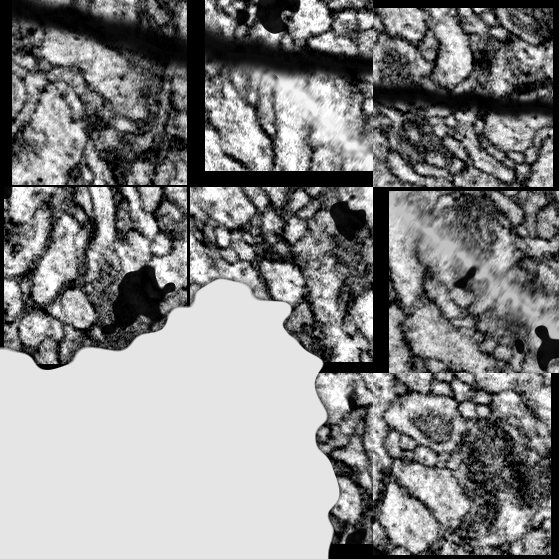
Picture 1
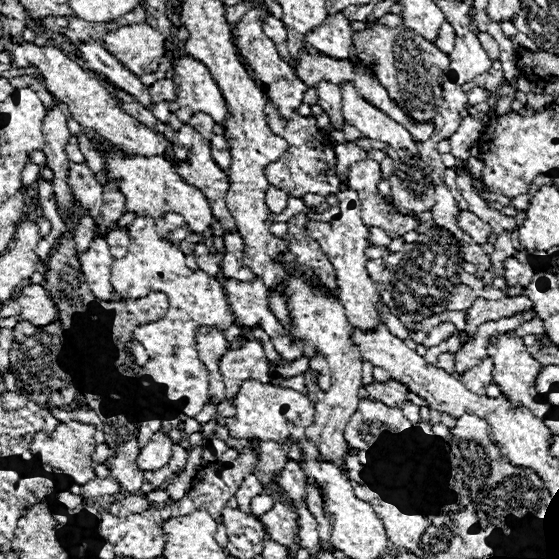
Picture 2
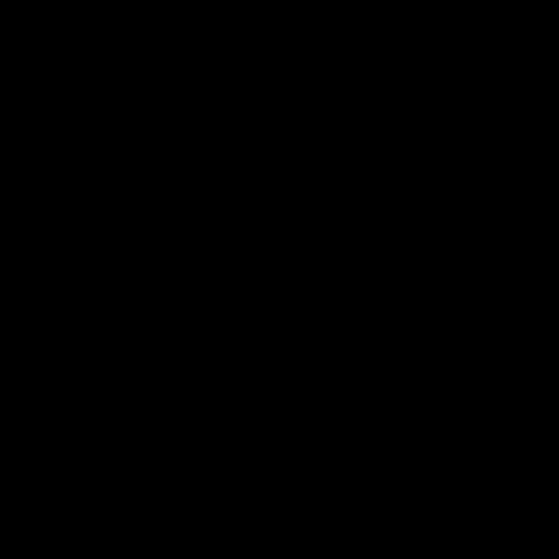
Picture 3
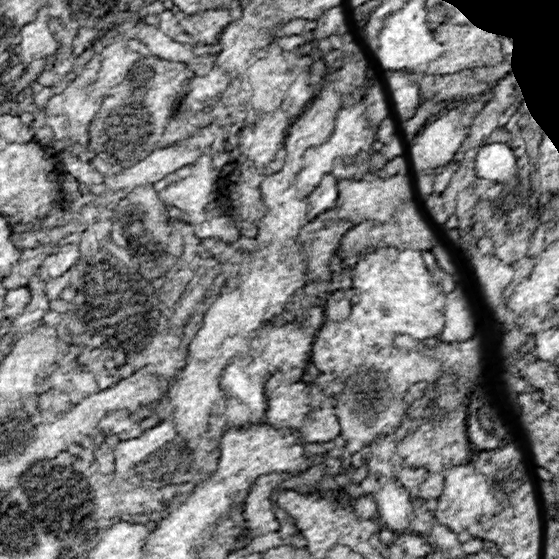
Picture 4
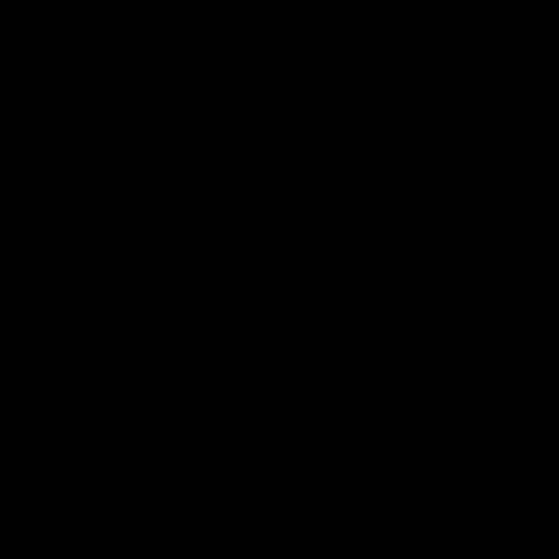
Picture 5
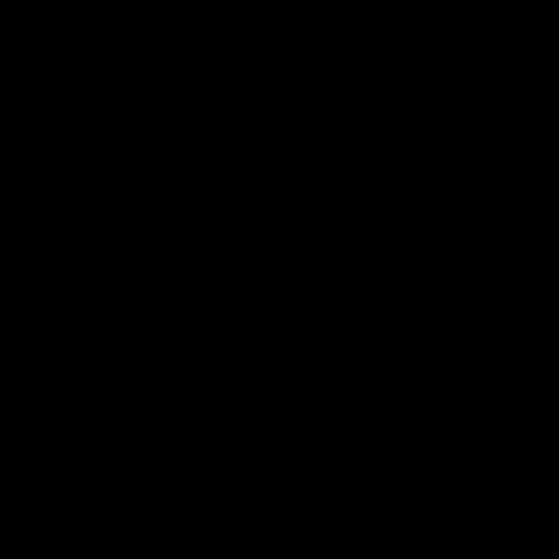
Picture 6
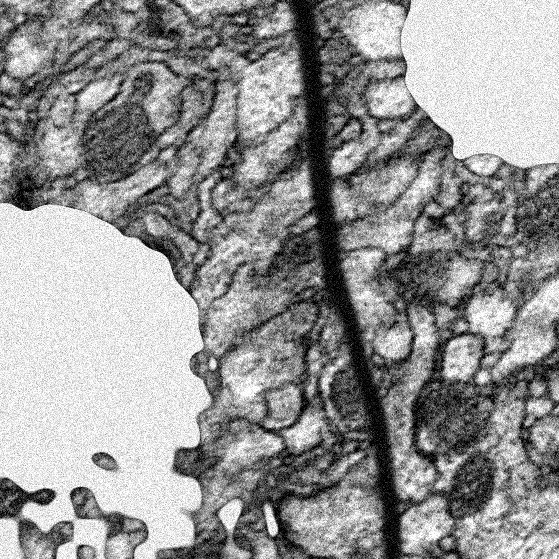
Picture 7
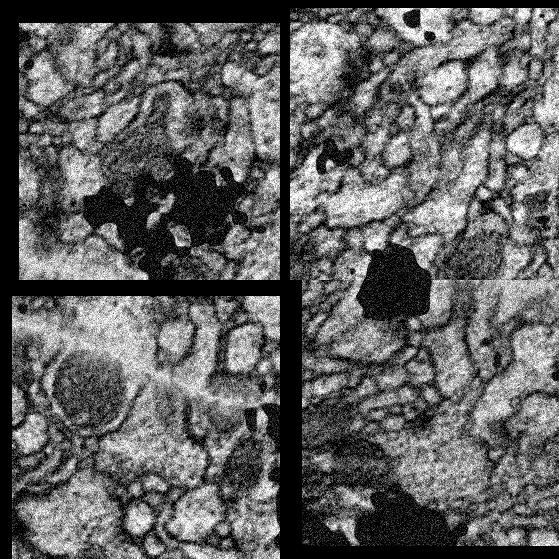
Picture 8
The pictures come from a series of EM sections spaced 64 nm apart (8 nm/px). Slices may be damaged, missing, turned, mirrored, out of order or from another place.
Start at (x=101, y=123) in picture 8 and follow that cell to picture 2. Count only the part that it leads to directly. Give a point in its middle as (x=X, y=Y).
(x=419, y=13)

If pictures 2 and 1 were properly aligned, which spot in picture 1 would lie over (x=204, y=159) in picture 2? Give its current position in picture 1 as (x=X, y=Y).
(x=252, y=127)

